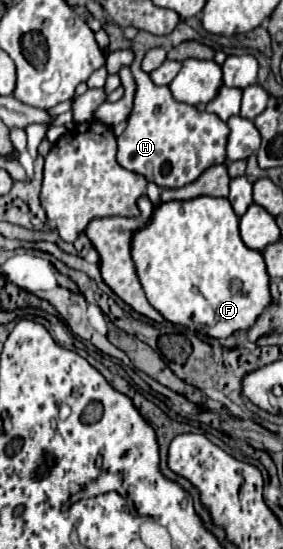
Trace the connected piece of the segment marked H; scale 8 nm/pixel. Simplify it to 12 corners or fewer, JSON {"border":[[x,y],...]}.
{"border":[[141,69],[117,163],[185,187],[227,161],[229,127]]}

